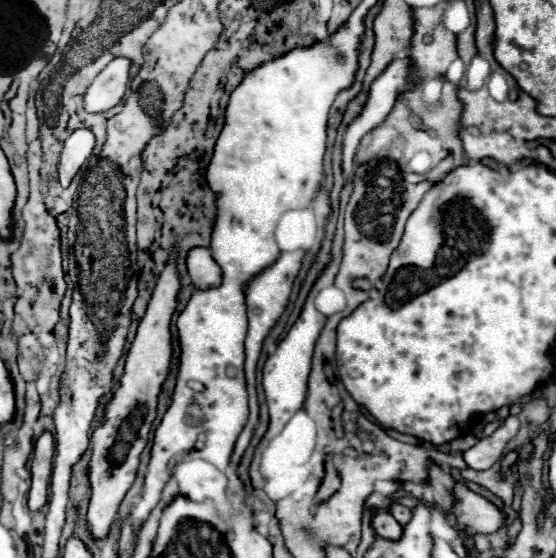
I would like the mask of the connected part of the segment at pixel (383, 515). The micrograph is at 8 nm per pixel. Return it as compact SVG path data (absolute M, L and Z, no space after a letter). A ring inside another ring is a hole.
M379 508L371 510L371 526L387 540L397 540L401 536L401 524L389 512L379 512Z

